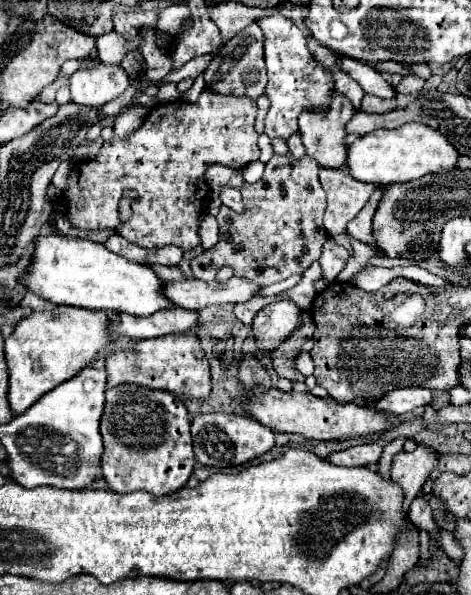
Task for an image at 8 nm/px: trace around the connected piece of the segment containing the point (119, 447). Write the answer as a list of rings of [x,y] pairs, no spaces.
[[[138,384],[108,388],[100,432],[104,438],[100,468],[110,490],[120,494],[146,490],[154,496],[166,496],[188,482],[196,462],[190,418],[186,406],[172,392],[142,388]]]

